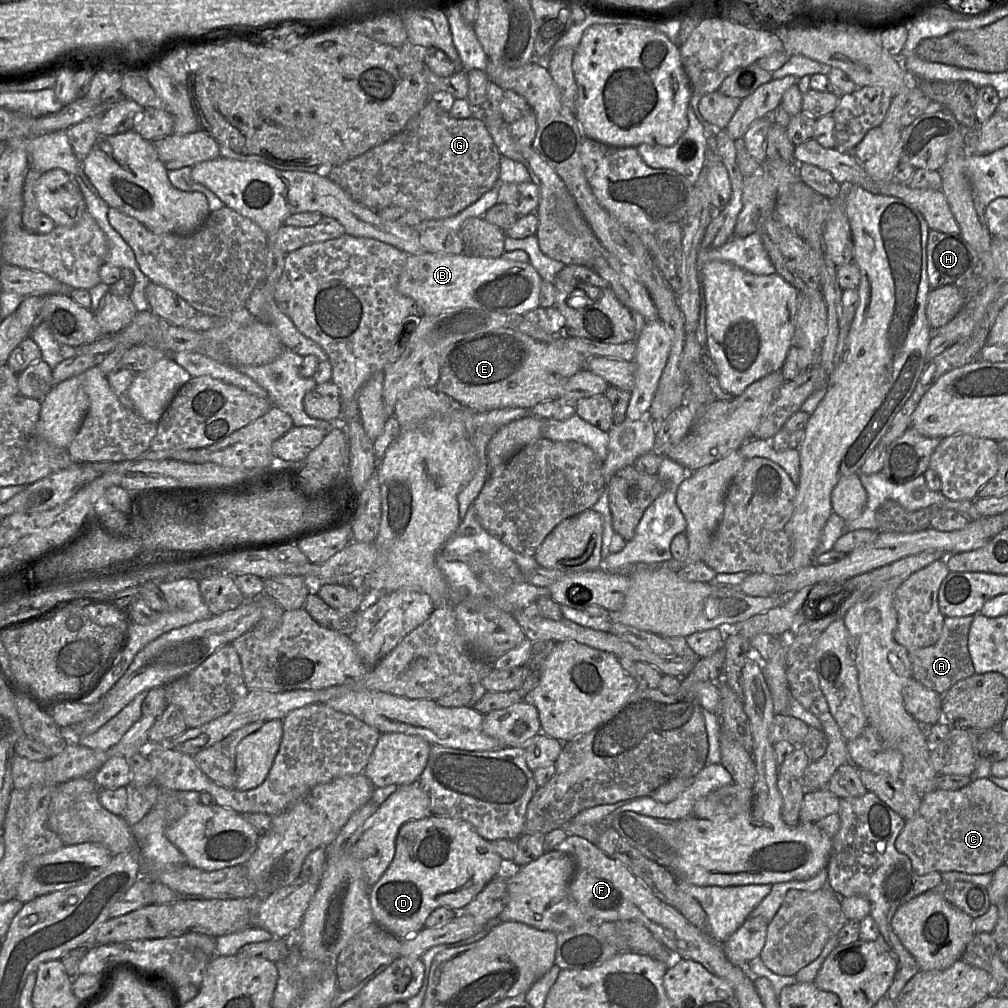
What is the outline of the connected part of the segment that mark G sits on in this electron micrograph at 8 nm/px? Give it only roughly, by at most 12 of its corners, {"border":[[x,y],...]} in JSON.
{"border":[[428,100],[327,177],[371,210],[457,215],[499,182],[478,113]]}

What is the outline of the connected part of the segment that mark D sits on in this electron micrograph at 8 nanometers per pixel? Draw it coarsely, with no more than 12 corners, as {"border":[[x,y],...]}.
{"border":[[467,821],[398,831],[370,886],[399,939],[438,907],[464,912],[504,861]]}

